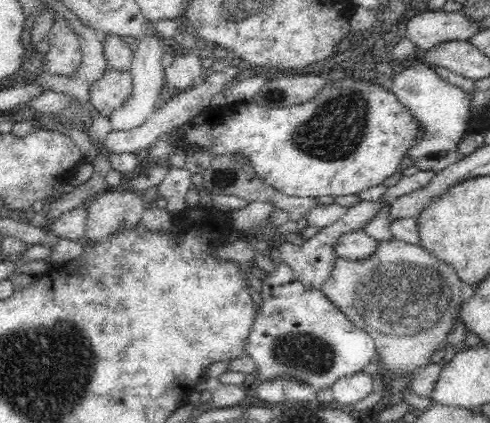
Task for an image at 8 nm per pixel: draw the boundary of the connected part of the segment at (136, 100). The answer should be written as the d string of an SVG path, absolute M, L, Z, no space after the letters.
M142 37L140 45L134 50L130 76L132 79L132 92L128 99L120 105L110 116L110 126L114 131L128 131L142 128L150 113L157 108L157 100L162 94L167 94L168 87L165 80L165 68L162 66L163 46L156 37Z

